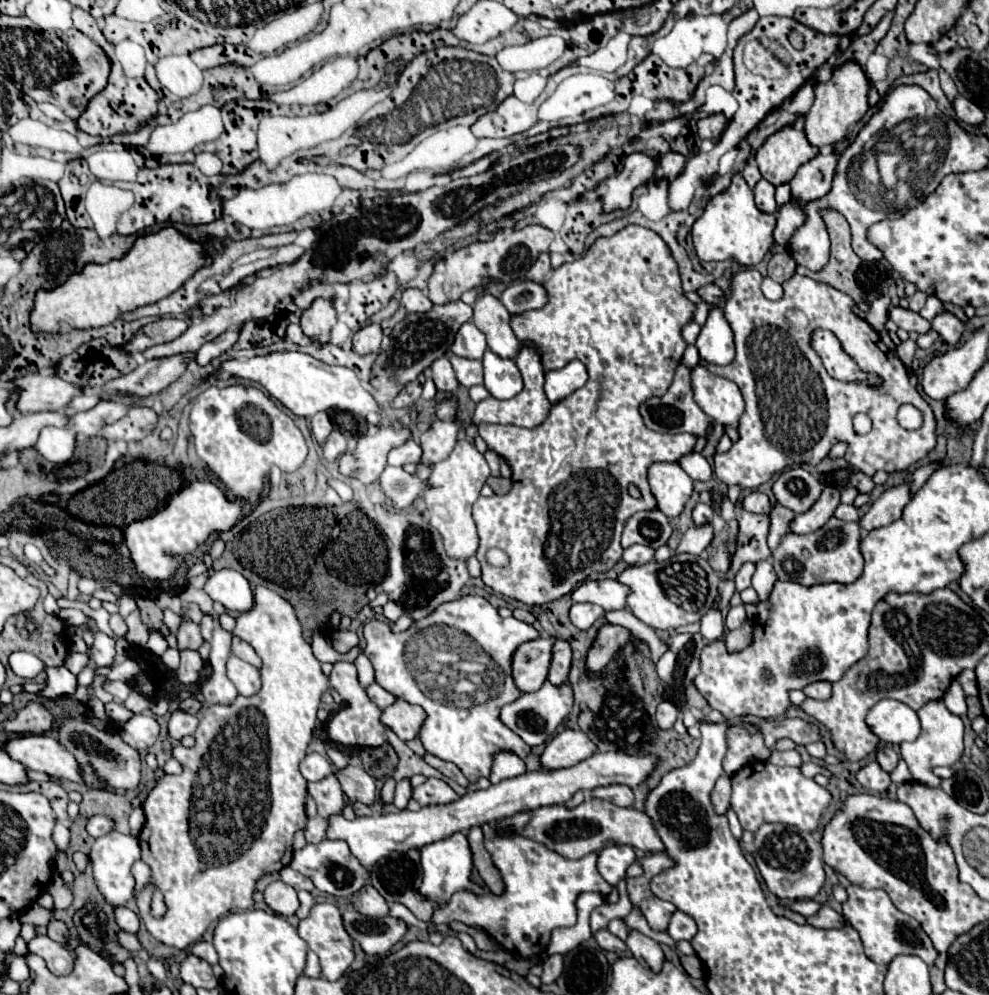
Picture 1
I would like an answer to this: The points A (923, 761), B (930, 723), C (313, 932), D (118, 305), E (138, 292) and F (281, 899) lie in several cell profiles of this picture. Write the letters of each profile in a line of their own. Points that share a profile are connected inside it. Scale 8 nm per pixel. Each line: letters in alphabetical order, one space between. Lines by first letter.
A B
C
D E
F

